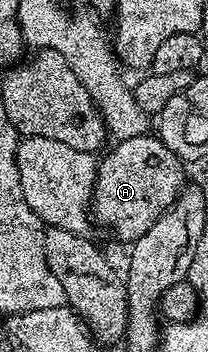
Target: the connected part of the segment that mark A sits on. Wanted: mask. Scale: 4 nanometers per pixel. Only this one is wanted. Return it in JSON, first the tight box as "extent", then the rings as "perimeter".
{"extent":[90,134,186,242],"perimeter":[[[156,134],[126,138],[115,147],[113,152],[105,151],[99,157],[90,208],[96,211],[102,227],[109,228],[120,240],[135,242],[162,218],[164,211],[186,187],[186,164]]]}

